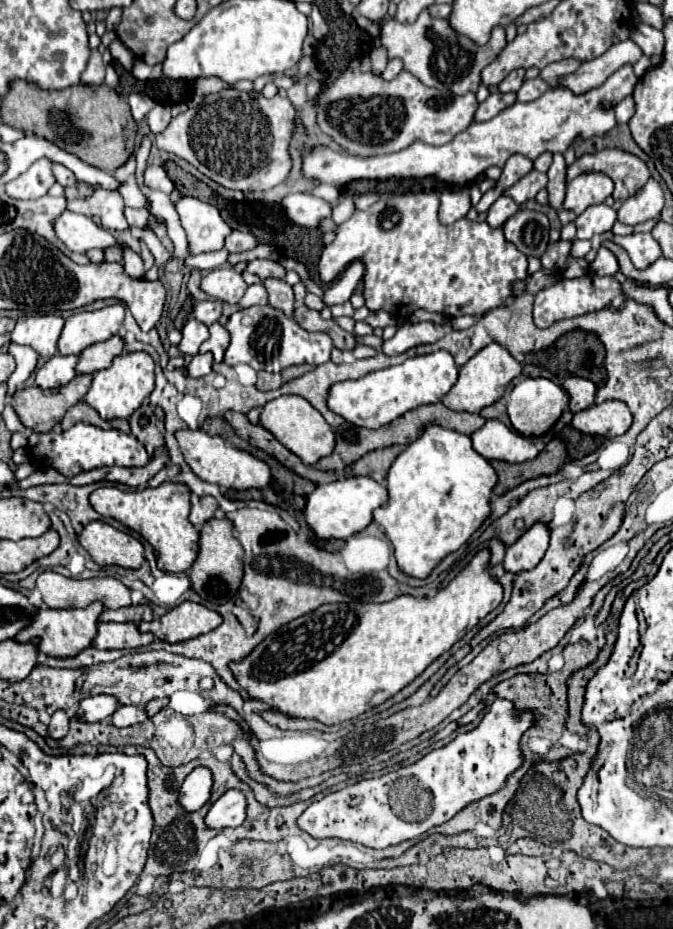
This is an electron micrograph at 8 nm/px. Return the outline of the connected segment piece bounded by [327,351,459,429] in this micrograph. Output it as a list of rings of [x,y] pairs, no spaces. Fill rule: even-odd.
[[[435,351],[429,355],[411,357],[395,367],[367,373],[365,377],[355,381],[337,383],[329,391],[327,405],[331,411],[335,411],[357,427],[379,429],[411,409],[429,403],[439,403],[441,397],[455,385],[457,373],[459,369],[453,361],[453,355],[449,355],[447,351]]]

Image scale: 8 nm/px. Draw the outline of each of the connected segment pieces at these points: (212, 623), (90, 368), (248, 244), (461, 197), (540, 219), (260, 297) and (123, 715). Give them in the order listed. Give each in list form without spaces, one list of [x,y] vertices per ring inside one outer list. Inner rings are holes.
[[[183,601],[181,605],[173,607],[169,613],[165,613],[159,619],[153,619],[151,623],[141,623],[141,631],[151,631],[155,637],[167,643],[179,643],[193,637],[199,637],[203,633],[213,631],[221,625],[221,615],[207,609],[205,605]]]
[[[113,335],[103,343],[95,343],[83,349],[75,369],[77,373],[95,373],[95,371],[107,369],[113,363],[113,359],[123,353],[123,349],[125,349],[123,339],[119,335]]]
[[[233,231],[227,239],[225,239],[225,249],[229,253],[241,253],[241,251],[251,251],[253,247],[257,247],[257,239],[251,233],[243,233],[243,231]]]
[[[469,189],[443,191],[443,195],[441,195],[441,207],[439,207],[439,221],[443,225],[451,225],[457,219],[463,219],[469,209],[471,209]]]
[[[531,209],[517,211],[505,225],[505,239],[511,241],[523,255],[541,257],[549,245],[549,219]]]
[[[257,283],[257,285],[249,285],[243,299],[239,301],[241,307],[253,307],[253,305],[267,305],[269,299],[267,299],[267,291],[263,287],[263,283]]]
[[[127,705],[127,707],[119,707],[113,715],[111,715],[111,723],[115,727],[131,727],[133,723],[143,723],[147,719],[143,707],[133,707],[133,705]]]

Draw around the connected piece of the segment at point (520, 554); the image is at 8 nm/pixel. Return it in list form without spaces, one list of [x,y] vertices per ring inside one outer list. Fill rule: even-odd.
[[[535,523],[519,537],[519,541],[507,547],[503,559],[505,571],[519,573],[533,569],[543,559],[547,547],[549,547],[549,529],[545,523]]]

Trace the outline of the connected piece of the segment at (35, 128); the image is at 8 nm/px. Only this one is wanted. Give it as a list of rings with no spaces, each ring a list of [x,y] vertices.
[[[17,79],[17,83],[9,87],[9,95],[1,99],[1,121],[19,131],[45,137],[103,171],[113,171],[127,161],[137,135],[137,125],[127,101],[105,85],[93,87],[79,83],[65,91],[41,91],[41,87]]]

